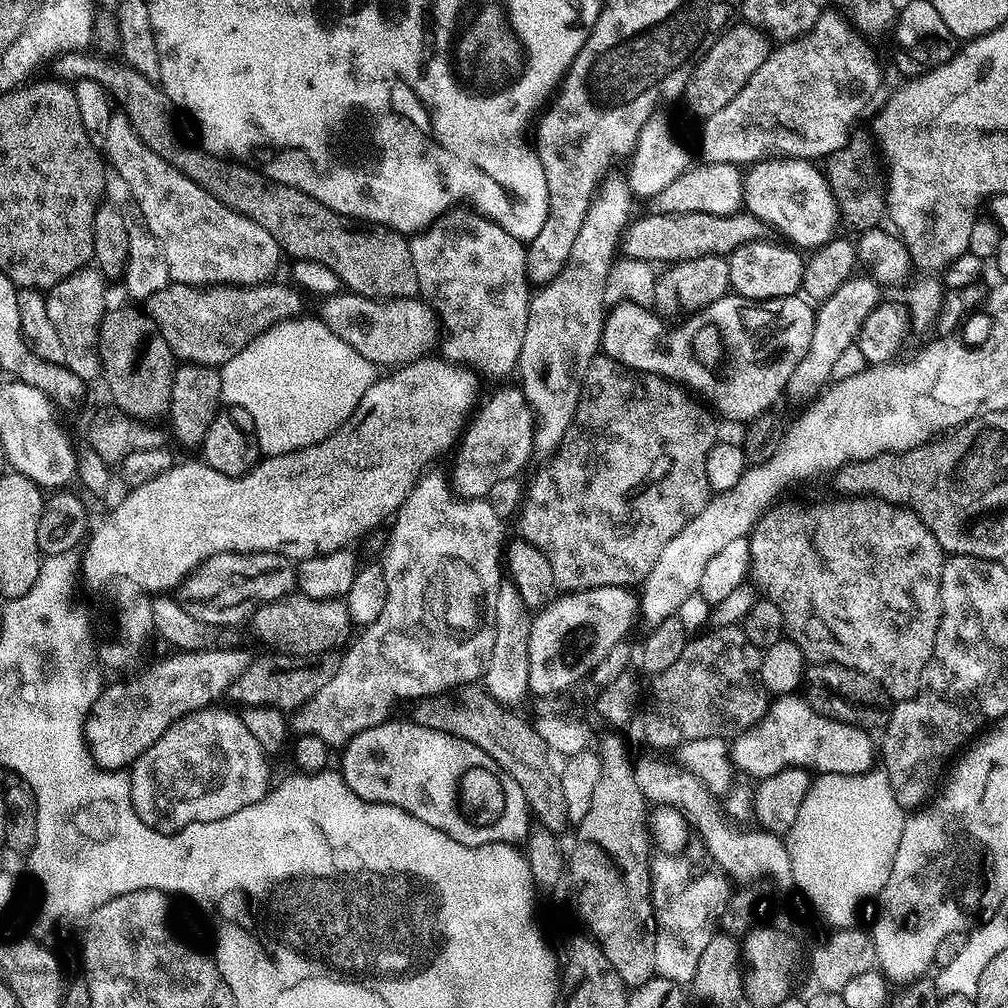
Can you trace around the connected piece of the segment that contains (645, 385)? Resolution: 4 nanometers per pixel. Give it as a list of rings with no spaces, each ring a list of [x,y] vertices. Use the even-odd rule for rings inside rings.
[[[597,354],[593,358],[584,375],[578,410],[574,414],[570,430],[566,430],[559,448],[545,463],[549,464],[537,474],[532,488],[530,484],[525,502],[518,514],[521,532],[519,535],[546,556],[553,570],[557,589],[569,593],[584,592],[587,588],[631,589],[632,584],[643,585],[654,562],[658,562],[658,554],[662,554],[666,542],[670,542],[670,538],[674,538],[674,534],[678,534],[678,530],[682,530],[682,526],[686,526],[686,522],[690,522],[698,514],[702,514],[702,510],[709,502],[710,489],[706,474],[706,458],[712,447],[717,444],[715,436],[717,421],[711,415],[713,416],[713,413],[695,395],[689,394],[679,383],[670,381],[665,376],[658,376],[655,372],[635,372],[632,368],[619,364],[611,356]]]

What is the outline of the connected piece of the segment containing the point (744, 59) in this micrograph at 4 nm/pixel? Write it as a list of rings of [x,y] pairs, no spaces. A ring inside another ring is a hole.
[[[747,22],[733,23],[727,30],[721,32],[719,38],[706,50],[704,57],[692,69],[688,85],[682,93],[682,100],[688,103],[688,108],[699,118],[707,118],[710,114],[718,114],[750,78],[754,78],[754,70],[766,62],[773,45],[769,37],[759,27]]]

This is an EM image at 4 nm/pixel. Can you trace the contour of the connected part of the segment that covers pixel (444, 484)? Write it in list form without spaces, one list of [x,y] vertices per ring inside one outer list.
[[[436,470],[420,477],[414,490],[410,490],[400,509],[394,513],[395,520],[392,542],[382,558],[388,587],[388,601],[382,614],[347,645],[348,653],[343,653],[336,675],[291,713],[293,733],[317,736],[329,746],[343,746],[362,730],[370,730],[393,719],[395,712],[392,711],[399,700],[415,702],[425,696],[438,696],[471,685],[484,675],[494,650],[494,610],[498,606],[498,590],[502,583],[500,539],[504,536],[505,525],[498,514],[494,514],[487,499],[457,498],[449,481],[445,477],[443,480]]]

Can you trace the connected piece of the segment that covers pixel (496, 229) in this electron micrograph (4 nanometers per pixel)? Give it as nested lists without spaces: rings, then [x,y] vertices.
[[[453,210],[445,212],[439,216],[434,223],[429,224],[427,228],[415,233],[410,240],[410,254],[414,258],[414,270],[418,274],[421,285],[428,284],[444,284],[440,288],[440,292],[446,299],[452,300],[452,304],[460,312],[472,316],[472,324],[468,324],[465,328],[460,328],[448,341],[445,339],[443,355],[453,362],[459,362],[465,366],[471,366],[473,369],[479,370],[481,373],[489,372],[492,376],[504,376],[508,371],[515,369],[520,363],[520,351],[522,350],[522,338],[526,334],[526,322],[528,321],[528,302],[530,299],[530,281],[528,279],[528,271],[526,270],[526,258],[528,257],[525,245],[518,239],[510,235],[502,226],[498,226],[492,220],[487,220],[485,216],[477,214],[472,210]]]

